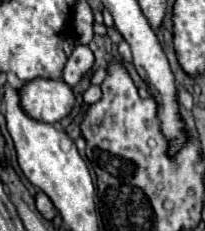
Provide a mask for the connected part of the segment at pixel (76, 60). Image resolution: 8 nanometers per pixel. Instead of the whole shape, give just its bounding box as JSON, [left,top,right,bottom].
[63,46,93,86]

